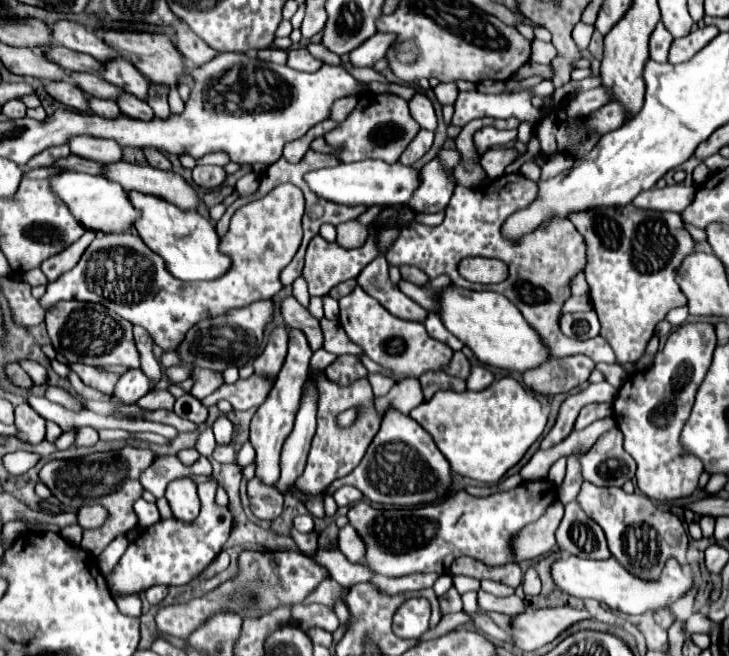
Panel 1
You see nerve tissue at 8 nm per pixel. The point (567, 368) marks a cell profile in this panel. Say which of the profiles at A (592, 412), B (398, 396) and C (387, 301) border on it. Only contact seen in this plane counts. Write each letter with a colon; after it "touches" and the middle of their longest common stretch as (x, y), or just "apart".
A: apart
B: apart
C: apart

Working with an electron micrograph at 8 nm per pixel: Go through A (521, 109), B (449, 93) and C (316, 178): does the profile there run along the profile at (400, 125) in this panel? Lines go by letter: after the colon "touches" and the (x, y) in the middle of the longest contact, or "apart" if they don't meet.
A: apart
B: apart
C: touches (371, 158)

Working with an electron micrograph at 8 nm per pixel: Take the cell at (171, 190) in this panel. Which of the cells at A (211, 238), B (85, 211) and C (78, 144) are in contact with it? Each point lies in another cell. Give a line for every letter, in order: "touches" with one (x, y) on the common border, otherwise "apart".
A: touches (162, 199)
B: touches (114, 181)
C: touches (112, 162)

